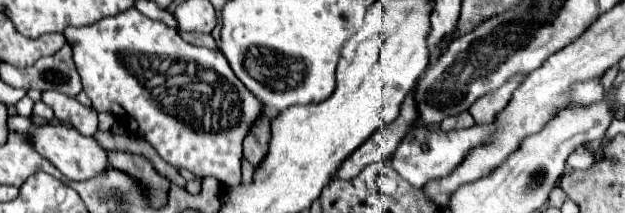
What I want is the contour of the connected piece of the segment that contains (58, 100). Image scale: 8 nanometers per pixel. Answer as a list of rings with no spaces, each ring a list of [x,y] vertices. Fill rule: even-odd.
[[[56,91],[42,93],[42,101],[54,109],[54,115],[60,123],[68,123],[84,135],[96,133],[98,119],[96,119],[96,113],[92,107],[84,107],[82,103],[74,101],[72,97],[66,97]]]

